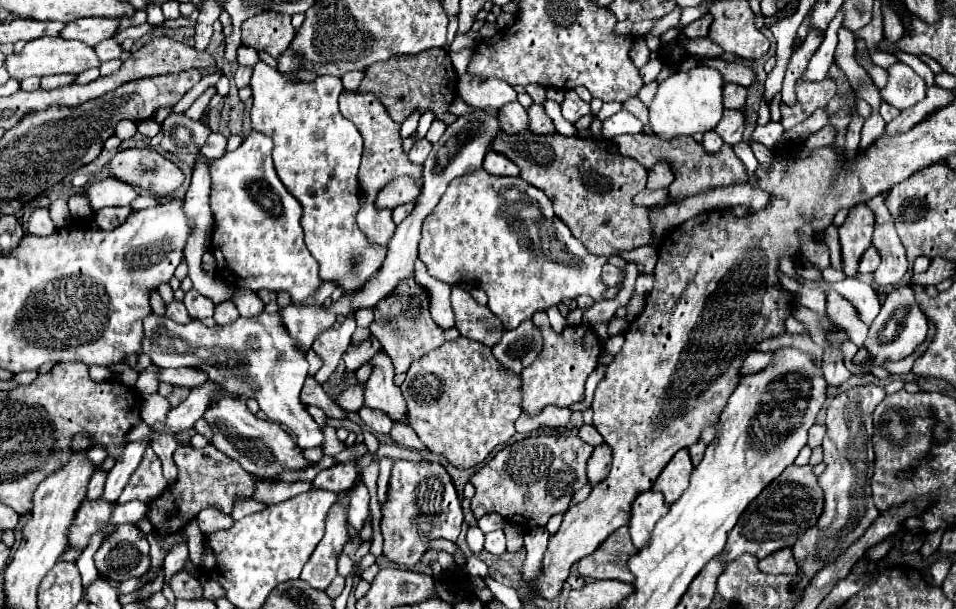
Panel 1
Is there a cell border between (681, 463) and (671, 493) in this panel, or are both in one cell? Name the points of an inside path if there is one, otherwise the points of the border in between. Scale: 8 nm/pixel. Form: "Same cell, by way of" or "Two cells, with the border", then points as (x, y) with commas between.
Same cell, by way of (680, 478)

